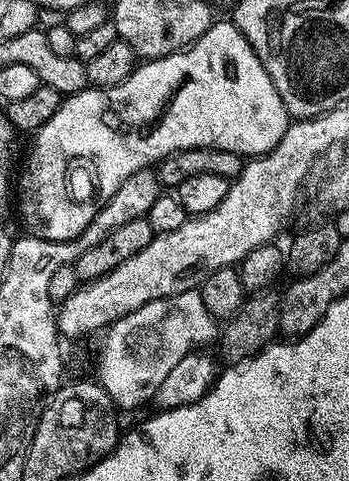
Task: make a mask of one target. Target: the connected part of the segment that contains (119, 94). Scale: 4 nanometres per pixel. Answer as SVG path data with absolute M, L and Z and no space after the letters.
M215 19L210 29L195 44L191 44L189 48L184 48L171 56L139 63L131 76L124 82L120 82L120 86L112 86L111 88L88 86L82 92L76 92L63 99L60 110L56 110L56 114L52 114L52 118L48 122L44 122L44 126L36 134L38 145L34 148L34 156L38 159L38 164L32 165L23 174L22 193L19 196L17 193L16 196L17 203L18 200L22 203L22 220L26 223L25 231L29 235L39 236L45 240L75 240L86 229L88 222L92 222L92 218L96 218L96 214L102 209L102 205L108 202L108 198L112 198L112 194L116 194L116 190L120 190L120 185L127 178L132 178L132 174L136 174L136 170L144 170L157 165L166 156L171 156L173 152L189 148L232 150L244 158L262 156L278 145L280 138L284 138L286 129L290 127L291 123L292 117L287 112L272 78L268 78L268 70L264 70L260 58L256 58L252 46L244 38L244 34L240 34L238 27L229 19Z

